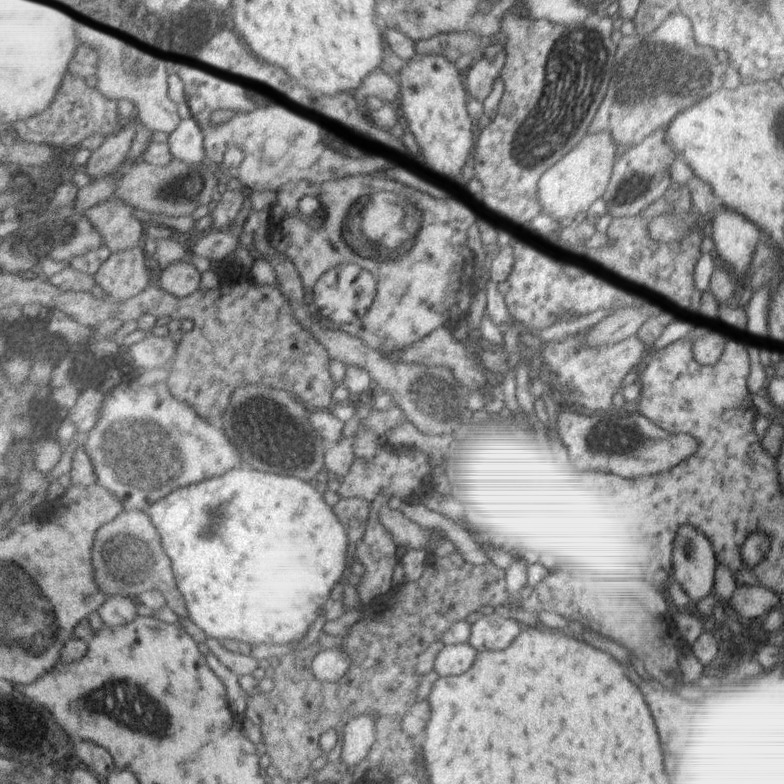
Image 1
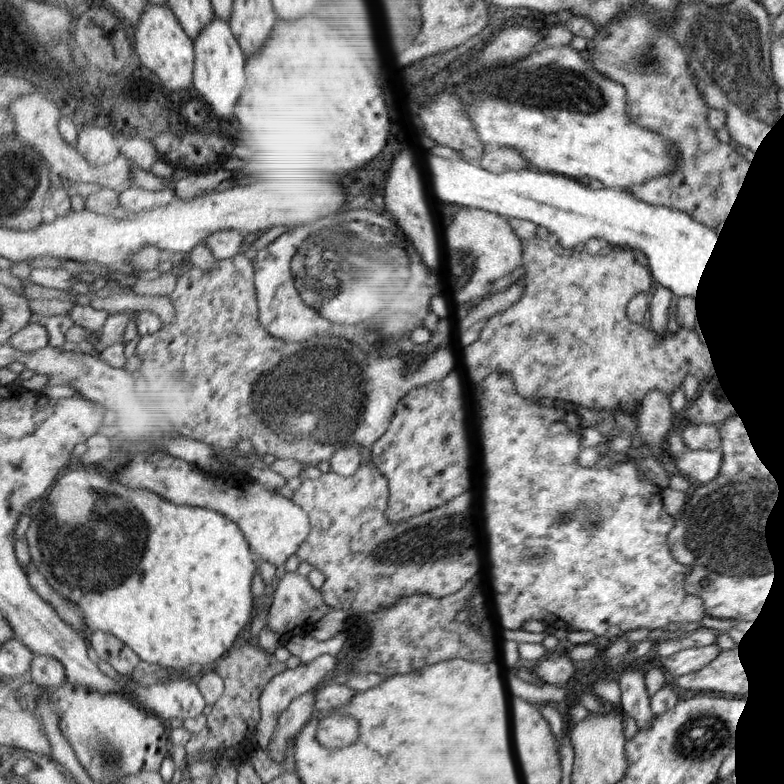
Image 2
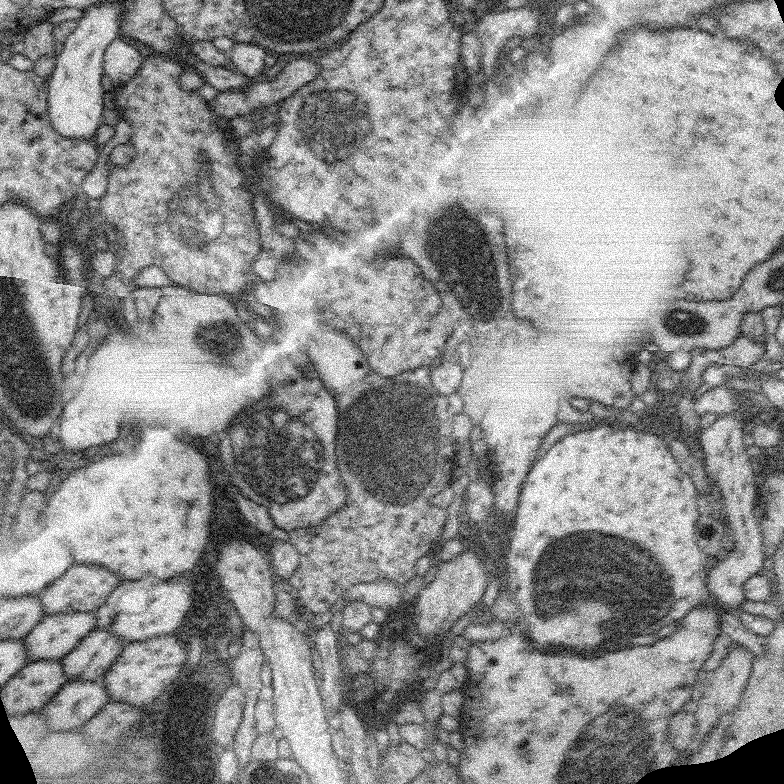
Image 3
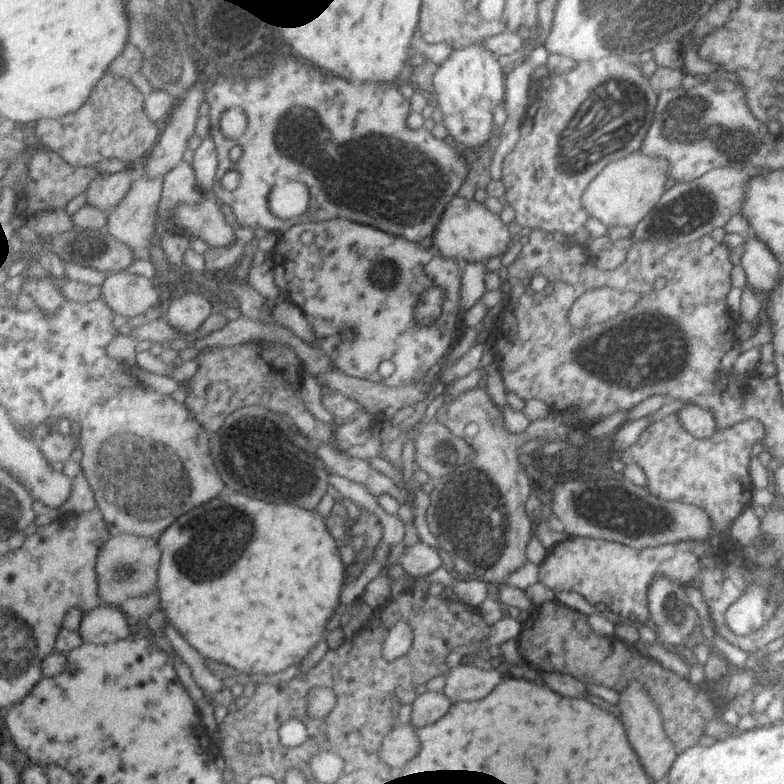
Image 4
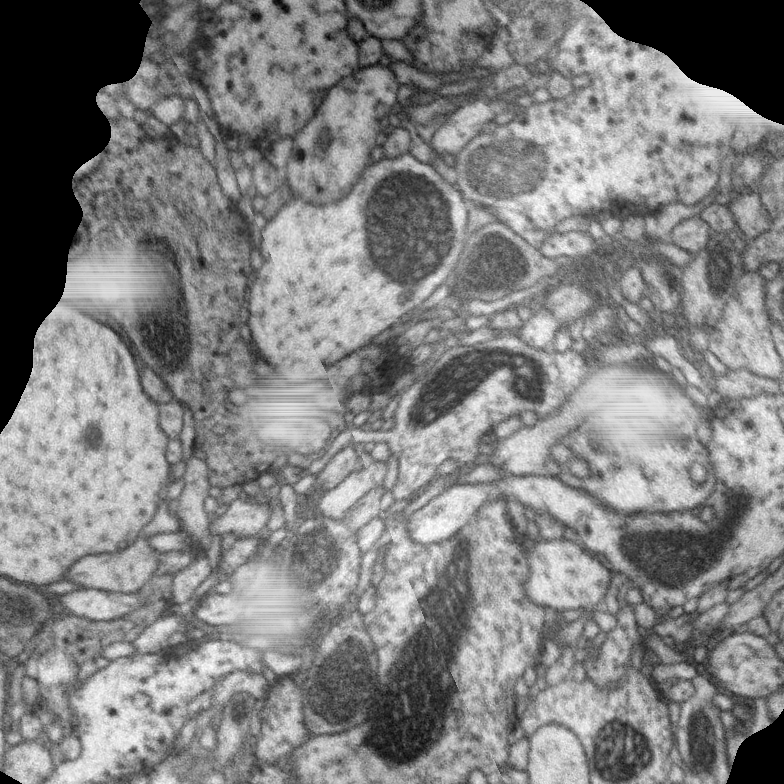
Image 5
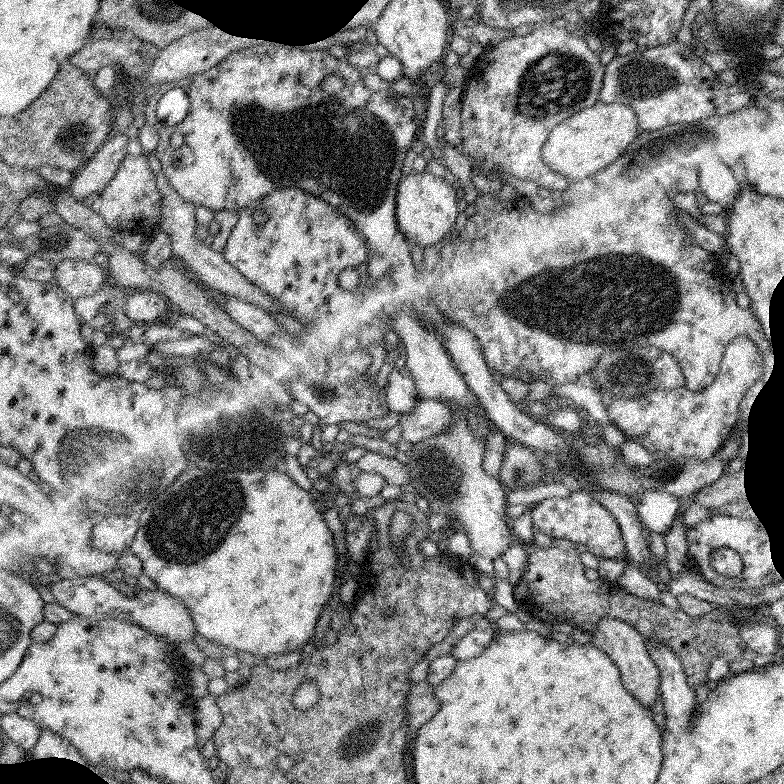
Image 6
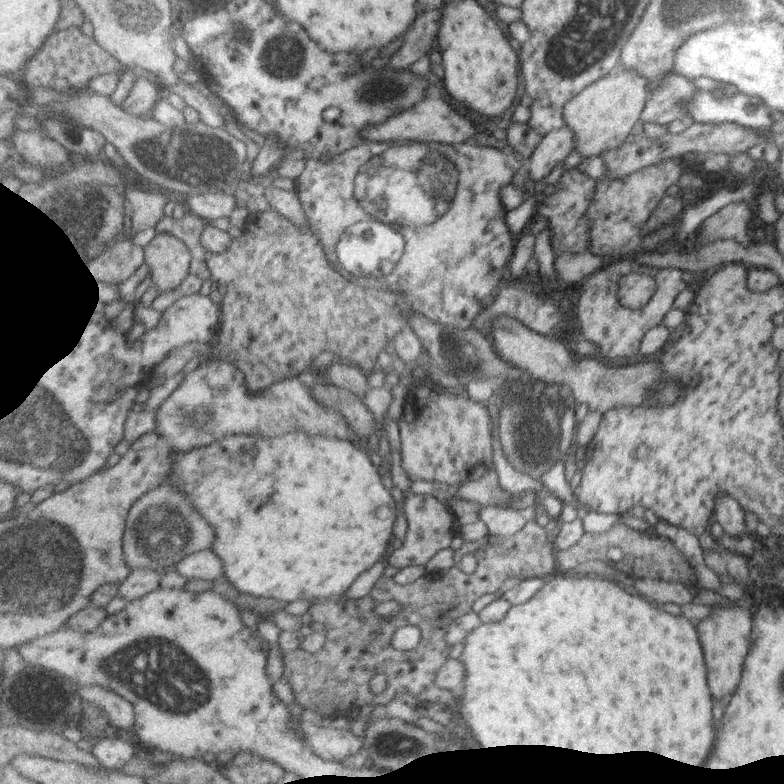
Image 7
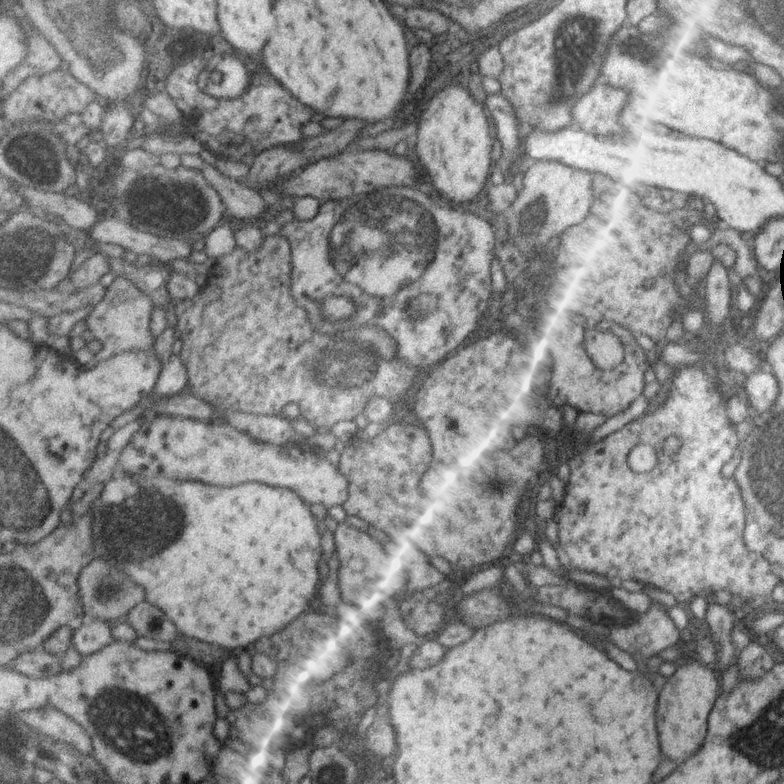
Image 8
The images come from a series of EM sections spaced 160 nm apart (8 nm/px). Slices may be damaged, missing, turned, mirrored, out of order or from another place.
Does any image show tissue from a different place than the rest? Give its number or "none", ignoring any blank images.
none

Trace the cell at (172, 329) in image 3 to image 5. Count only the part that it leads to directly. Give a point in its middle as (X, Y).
(558, 774)

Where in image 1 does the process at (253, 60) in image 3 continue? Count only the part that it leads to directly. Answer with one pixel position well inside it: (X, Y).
(780, 391)

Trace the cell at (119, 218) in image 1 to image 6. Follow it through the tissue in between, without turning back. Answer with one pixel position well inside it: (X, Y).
(93, 180)

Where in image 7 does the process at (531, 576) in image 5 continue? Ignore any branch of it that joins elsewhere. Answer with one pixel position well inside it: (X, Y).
(433, 120)

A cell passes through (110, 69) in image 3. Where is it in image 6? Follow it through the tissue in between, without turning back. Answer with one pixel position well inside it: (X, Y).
(718, 183)

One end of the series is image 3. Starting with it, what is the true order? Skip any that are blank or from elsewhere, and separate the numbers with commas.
3, 2, 8, 7, 1, 4, 6, 5

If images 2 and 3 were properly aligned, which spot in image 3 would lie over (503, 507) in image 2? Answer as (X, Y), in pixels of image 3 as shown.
(358, 184)

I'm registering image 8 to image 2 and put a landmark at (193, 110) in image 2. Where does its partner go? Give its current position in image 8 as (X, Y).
(225, 76)

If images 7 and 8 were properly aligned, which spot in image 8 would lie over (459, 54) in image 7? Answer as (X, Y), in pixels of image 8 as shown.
(433, 112)

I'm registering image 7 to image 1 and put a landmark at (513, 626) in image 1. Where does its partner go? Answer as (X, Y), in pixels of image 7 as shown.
(554, 581)

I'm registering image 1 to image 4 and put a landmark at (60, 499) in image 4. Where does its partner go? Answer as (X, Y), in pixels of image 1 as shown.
(58, 484)

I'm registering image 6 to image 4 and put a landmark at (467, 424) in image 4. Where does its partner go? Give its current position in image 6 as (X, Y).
(428, 386)

